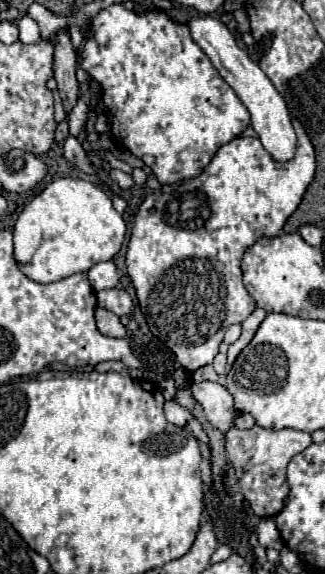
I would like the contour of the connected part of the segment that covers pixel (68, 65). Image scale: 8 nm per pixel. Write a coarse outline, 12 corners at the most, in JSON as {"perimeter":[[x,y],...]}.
{"perimeter":[[69,34],[55,42],[55,80],[65,114],[77,102],[77,54]]}

